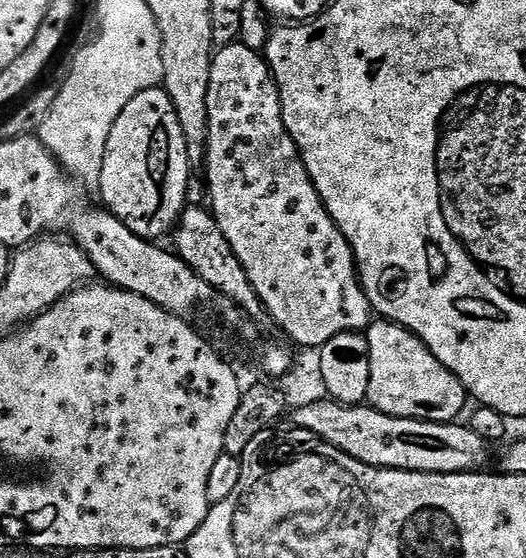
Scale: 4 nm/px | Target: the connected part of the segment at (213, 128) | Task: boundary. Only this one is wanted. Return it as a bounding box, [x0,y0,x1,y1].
[202,43,374,351]

